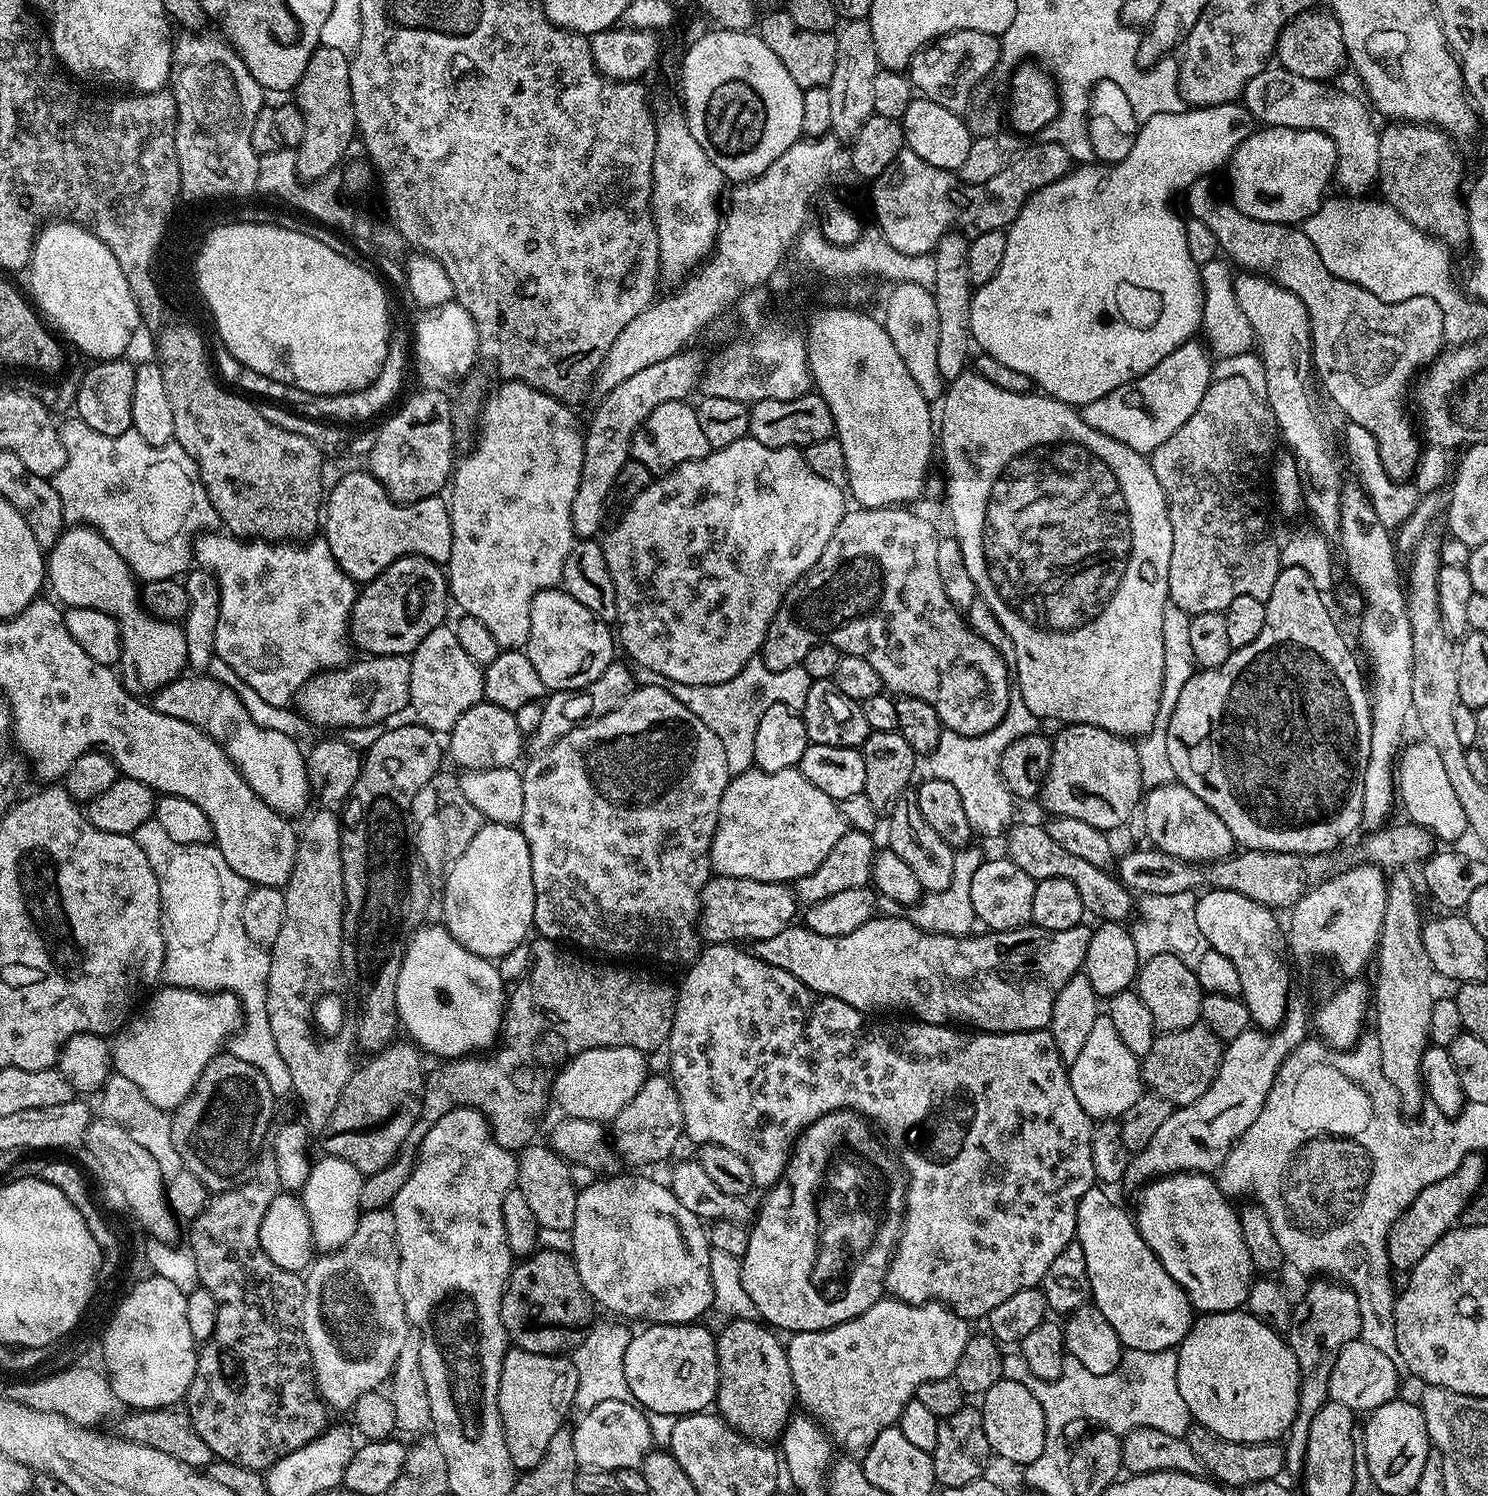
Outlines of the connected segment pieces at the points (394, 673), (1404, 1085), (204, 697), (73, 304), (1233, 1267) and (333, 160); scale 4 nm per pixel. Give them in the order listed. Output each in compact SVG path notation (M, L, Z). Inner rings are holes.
M368 656L367 658L360 659L364 660L353 659L341 667L320 672L317 676L310 677L309 680L296 691L296 699L294 701L295 711L300 713L300 715L307 719L313 726L319 726L319 724L321 724L324 728L345 730L391 721L391 716L398 715L403 708L407 709L411 698L411 662L409 657Z
M1396 870L1387 877L1386 912L1382 918L1380 943L1377 944L1374 953L1374 968L1376 964L1376 988L1374 984L1376 1028L1374 1028L1374 1034L1378 1038L1378 1047L1381 1050L1382 1070L1394 1086L1401 1109L1405 1113L1411 1114L1416 1111L1419 1113L1426 1104L1424 1079L1420 1076L1420 1067L1422 1066L1422 1054L1430 1046L1428 1035L1430 1034L1430 1010L1434 999L1434 993L1432 993L1434 973L1420 937L1422 915L1420 916L1420 908L1416 905L1416 884L1404 872L1407 871Z
M184 674L167 681L151 693L150 703L154 710L170 714L190 722L205 732L234 762L234 766L246 778L246 782L266 806L289 818L296 815L310 803L305 753L295 739L277 730L260 728L251 720L243 702L234 689L228 688L223 679L211 680L208 674ZM192 675L192 676L188 676Z
M71 222L45 223L32 246L31 272L31 299L35 307L51 321L54 328L56 323L55 331L65 341L68 339L74 347L81 348L88 356L96 356L92 358L97 361L115 360L127 353L124 351L127 350L136 327L141 327L142 317L132 296L128 280L122 274L114 254L110 254L108 247L93 232L88 232L82 225Z
M1173 1172L1167 1176L1155 1177L1139 1189L1134 1219L1136 1229L1142 1234L1146 1246L1154 1250L1158 1262L1182 1286L1197 1313L1235 1312L1248 1303L1248 1295L1254 1281L1254 1269L1250 1250L1242 1238L1240 1213L1233 1201L1225 1196L1219 1183L1203 1172Z
M323 46L306 62L306 74L294 90L294 102L302 110L304 133L300 147L295 149L297 174L304 182L315 182L341 167L340 159L348 152L357 135L354 102L350 94L350 60L342 50Z

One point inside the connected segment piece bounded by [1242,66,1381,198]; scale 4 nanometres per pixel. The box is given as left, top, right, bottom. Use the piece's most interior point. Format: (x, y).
(1283, 100)

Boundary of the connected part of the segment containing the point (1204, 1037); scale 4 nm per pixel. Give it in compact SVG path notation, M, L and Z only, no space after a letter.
M1203 1022L1191 1024L1186 1030L1160 1032L1154 1046L1150 1046L1148 1053L1142 1057L1142 1079L1155 1095L1166 1098L1173 1106L1198 1102L1198 1098L1202 1098L1202 1094L1206 1094L1206 1090L1212 1084L1220 1060L1224 1057L1224 1050L1225 1045Z

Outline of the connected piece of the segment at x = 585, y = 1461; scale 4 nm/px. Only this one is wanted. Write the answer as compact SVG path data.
M607 1400L587 1409L572 1428L574 1454L580 1468L598 1472L621 1472L623 1468L640 1468L648 1453L653 1451L652 1428L645 1409L632 1400Z

